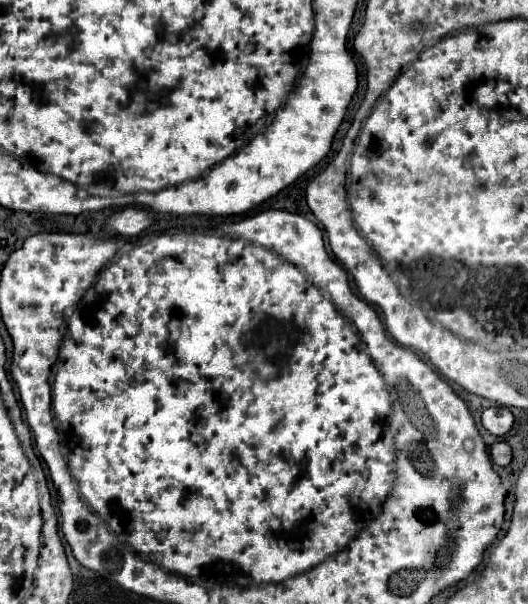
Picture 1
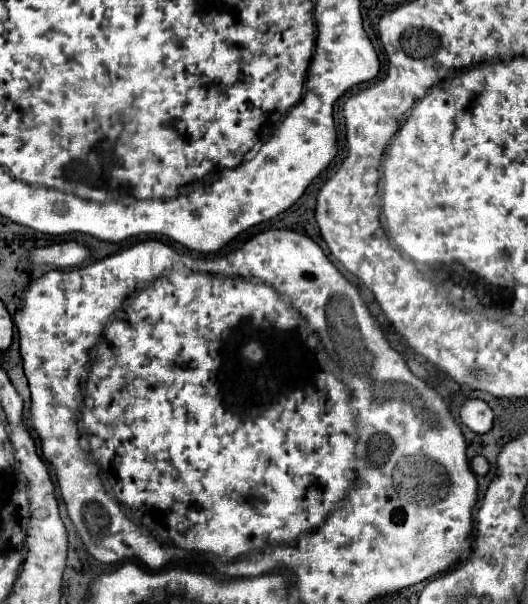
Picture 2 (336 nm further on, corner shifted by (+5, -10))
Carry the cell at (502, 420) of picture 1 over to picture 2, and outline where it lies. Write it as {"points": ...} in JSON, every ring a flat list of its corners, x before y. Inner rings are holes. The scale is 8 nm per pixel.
{"points":[[468,400,460,410,460,420,476,434,486,434,492,428,494,414,484,400]]}

